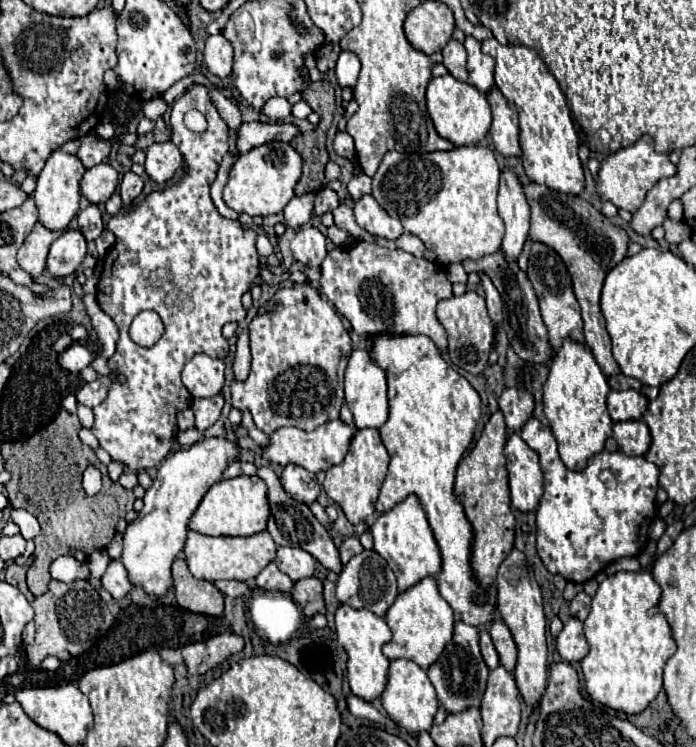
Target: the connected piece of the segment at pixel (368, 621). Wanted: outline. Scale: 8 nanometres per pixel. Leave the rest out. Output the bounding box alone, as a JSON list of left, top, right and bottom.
[336,604,392,702]

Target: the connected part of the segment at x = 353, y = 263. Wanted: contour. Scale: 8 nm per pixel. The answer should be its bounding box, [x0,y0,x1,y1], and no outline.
[320,242,452,350]

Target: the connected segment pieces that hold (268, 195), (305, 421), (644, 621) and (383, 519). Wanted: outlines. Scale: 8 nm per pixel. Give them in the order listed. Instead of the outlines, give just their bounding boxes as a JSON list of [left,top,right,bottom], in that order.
[[224,142,302,216],[232,284,352,434],[582,570,676,714],[370,494,440,590]]

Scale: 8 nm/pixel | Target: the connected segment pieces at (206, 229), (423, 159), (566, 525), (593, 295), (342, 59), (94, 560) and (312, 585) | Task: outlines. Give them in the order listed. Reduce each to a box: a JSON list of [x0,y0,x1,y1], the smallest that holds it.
[[92,84,260,472],[372,146,504,264],[520,416,660,584],[524,182,630,376],[334,52,360,88],[86,550,110,580],[292,576,324,618]]

